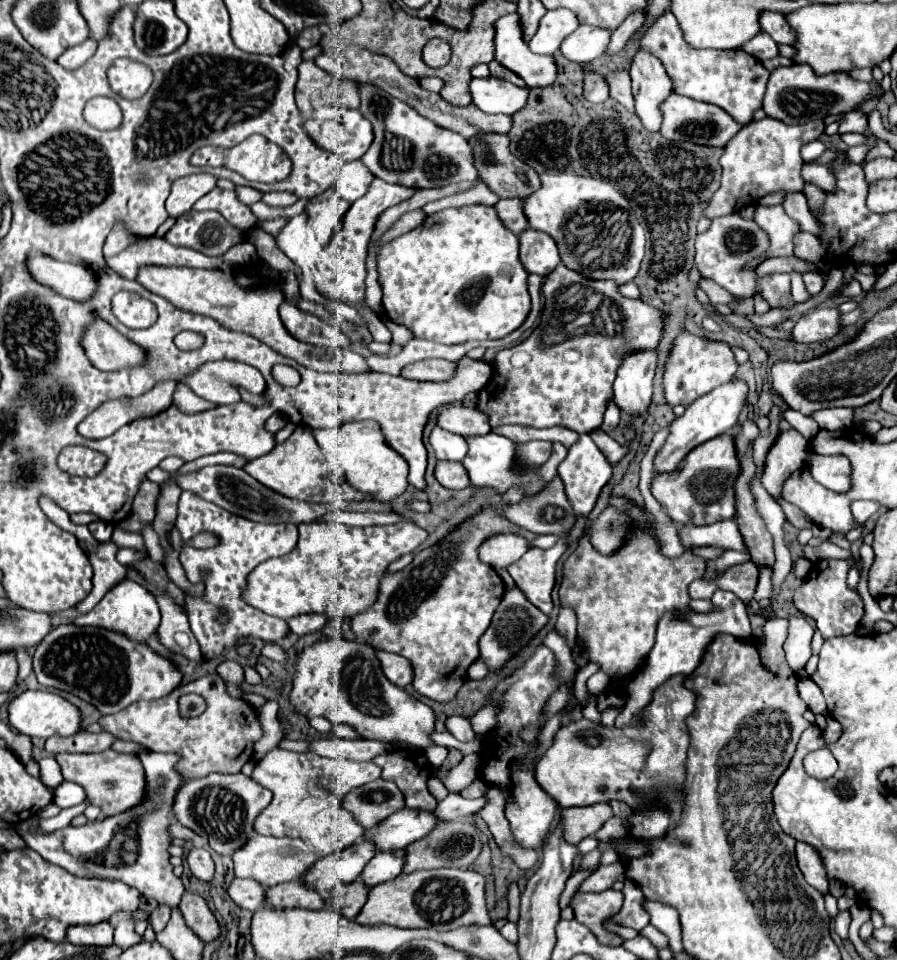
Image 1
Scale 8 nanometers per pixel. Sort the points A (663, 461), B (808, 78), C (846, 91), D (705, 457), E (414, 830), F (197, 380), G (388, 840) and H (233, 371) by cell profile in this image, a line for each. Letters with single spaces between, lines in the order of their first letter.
A
B C
D
E G
F H

